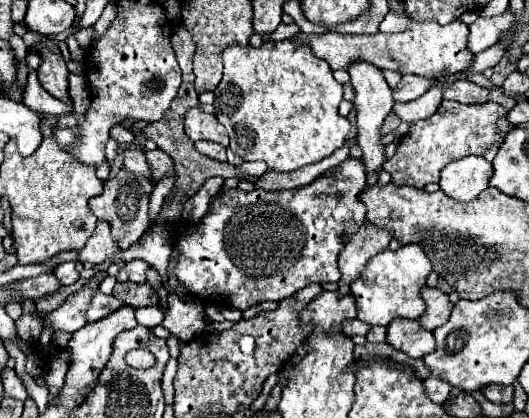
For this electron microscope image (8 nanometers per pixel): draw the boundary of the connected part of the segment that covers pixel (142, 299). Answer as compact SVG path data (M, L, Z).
M130 280L118 282L114 286L114 296L118 296L118 300L122 300L124 304L134 306L134 308L158 304L158 296L148 284L134 284Z

